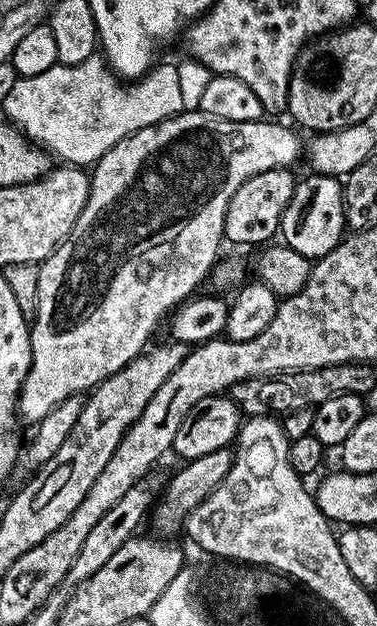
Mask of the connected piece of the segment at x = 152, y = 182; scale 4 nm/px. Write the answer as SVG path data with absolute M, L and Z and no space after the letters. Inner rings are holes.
M199 109L196 111L184 110L180 115L172 115L169 119L159 121L155 125L147 125L135 133L131 133L123 141L119 141L98 163L92 164L89 175L89 196L87 205L83 205L83 213L75 221L71 233L64 239L51 255L40 264L39 273L39 309L37 316L31 321L29 336L31 337L31 369L27 373L25 383L21 386L21 393L17 397L17 409L22 420L30 425L36 425L41 419L51 413L65 398L80 395L102 383L108 376L119 369L123 369L130 361L137 358L150 346L149 338L157 327L161 318L181 306L198 290L201 282L210 278L211 272L222 254L221 243L225 239L225 214L231 197L235 197L235 189L243 185L255 173L267 173L267 169L276 167L292 168L293 162L303 155L302 140L297 140L298 132L292 126L284 127L281 123L265 123L261 119L255 121L223 121L219 117L204 115Z

